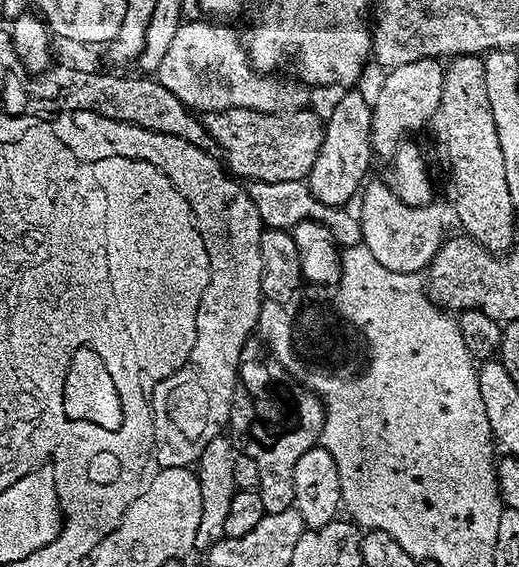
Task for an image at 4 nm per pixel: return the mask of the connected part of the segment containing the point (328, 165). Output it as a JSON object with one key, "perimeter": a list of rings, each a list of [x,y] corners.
{"perimeter":[[[355,92],[344,93],[347,95],[332,108],[331,115],[326,115],[325,133],[323,135],[323,143],[321,144],[321,152],[317,152],[317,160],[313,160],[311,173],[308,174],[305,179],[307,186],[313,192],[313,196],[317,196],[317,200],[321,200],[321,204],[346,207],[348,205],[347,201],[349,201],[354,194],[356,197],[356,195],[360,193],[361,187],[368,177],[366,174],[367,169],[371,166],[371,158],[373,159],[373,151],[371,149],[372,103],[368,101],[368,99],[366,102],[359,94],[351,93]]]}

